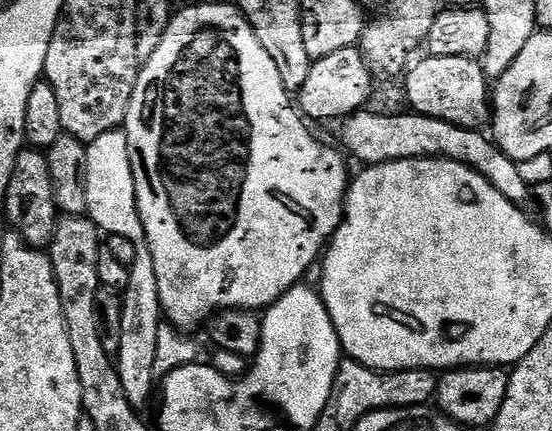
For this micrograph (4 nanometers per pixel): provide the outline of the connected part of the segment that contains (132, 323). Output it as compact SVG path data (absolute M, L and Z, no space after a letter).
M122 129L110 130L97 140L93 140L87 147L87 214L92 222L99 227L104 235L113 238L124 238L135 245L135 259L130 266L129 288L125 288L121 295L123 311L121 312L121 348L117 355L117 365L121 376L121 388L125 388L125 396L129 404L136 408L143 408L147 401L152 401L151 385L157 382L154 374L157 353L158 326L165 322L161 296L157 292L157 268L153 264L151 249L144 244L143 221L139 215L139 205L135 199L135 181L133 168L129 164L129 144L126 133Z

